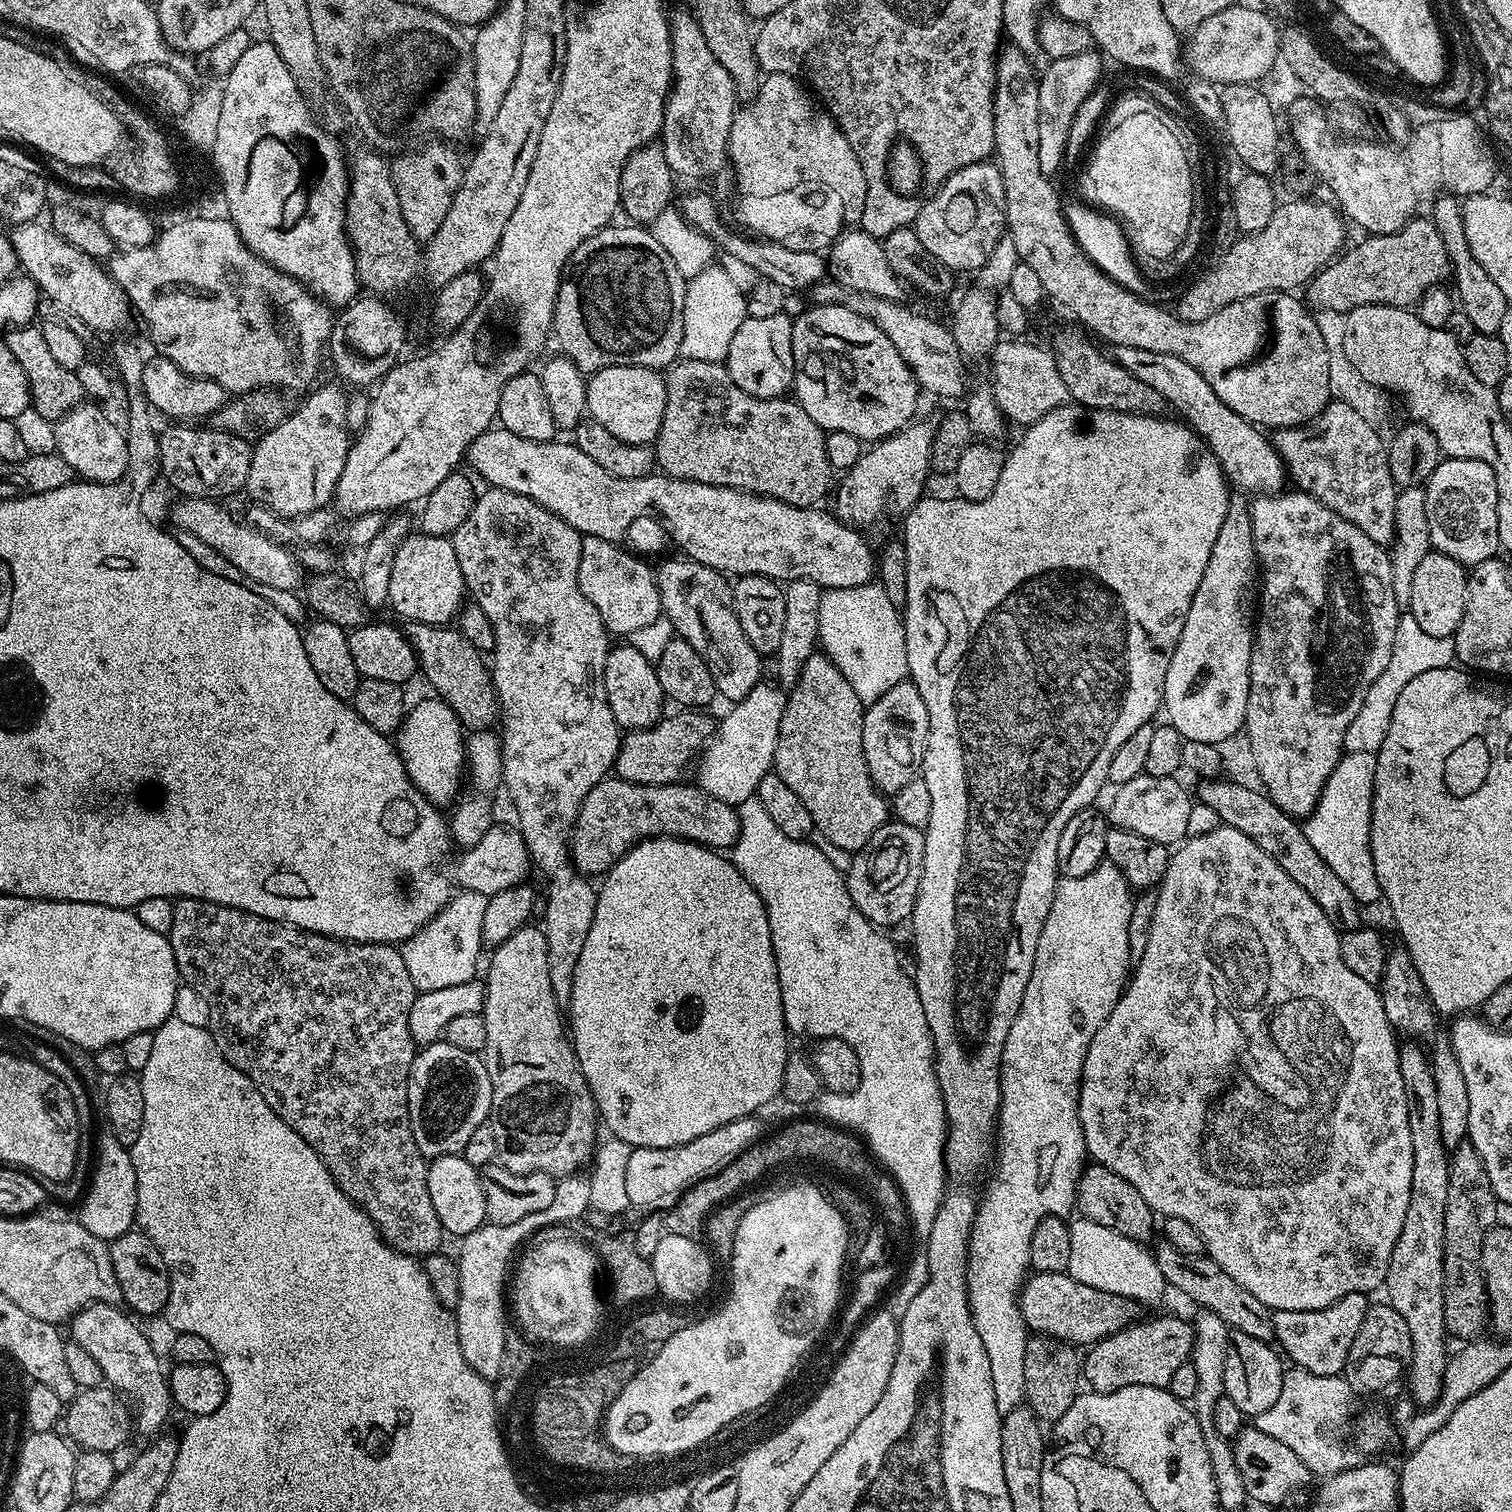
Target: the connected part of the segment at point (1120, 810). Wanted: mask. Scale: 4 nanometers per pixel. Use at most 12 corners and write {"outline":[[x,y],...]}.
{"outline":[[1175,777],[1119,785],[1116,828],[1169,846],[1187,837],[1191,795]]}

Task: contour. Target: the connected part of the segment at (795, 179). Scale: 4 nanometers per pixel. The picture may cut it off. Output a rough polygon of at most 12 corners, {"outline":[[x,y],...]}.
{"outline":[[793,76],[737,107],[753,237],[820,252],[862,218],[862,162]]}

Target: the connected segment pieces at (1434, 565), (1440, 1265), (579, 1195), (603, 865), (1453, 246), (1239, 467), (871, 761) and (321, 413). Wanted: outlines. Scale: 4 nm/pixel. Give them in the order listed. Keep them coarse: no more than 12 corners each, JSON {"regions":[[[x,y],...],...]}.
{"regions":[[[1435,550],[1406,608],[1434,638],[1455,637],[1466,610],[1465,565]],[[1401,1043],[1414,1178],[1382,1281],[1408,1392],[1440,1399],[1450,1152],[1430,1056]],[[559,1177],[554,1202],[459,1241],[454,1310],[462,1358],[498,1381],[506,1284],[540,1228],[591,1209],[589,1177]],[[605,778],[580,803],[572,862],[607,873],[673,836],[731,850],[735,807],[697,786]],[[1440,194],[1430,219],[1447,242],[1459,311],[1497,335],[1510,305],[1471,253],[1461,197]],[[1115,349],[1214,454],[1233,489],[1275,494],[1271,439],[1174,354]],[[905,678],[867,705],[862,754],[885,794],[917,779],[930,714]],[[309,391],[252,450],[246,492],[281,518],[333,503],[349,393]]]}

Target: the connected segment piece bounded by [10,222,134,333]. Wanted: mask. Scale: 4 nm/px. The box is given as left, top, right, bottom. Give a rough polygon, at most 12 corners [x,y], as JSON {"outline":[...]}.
{"outline":[[40,222],[10,239],[23,275],[93,333],[134,320],[107,267]]}

